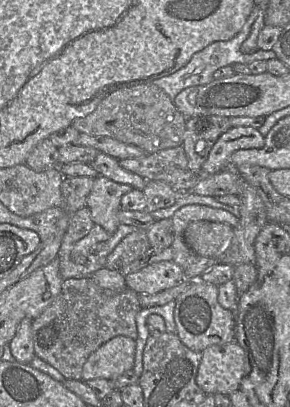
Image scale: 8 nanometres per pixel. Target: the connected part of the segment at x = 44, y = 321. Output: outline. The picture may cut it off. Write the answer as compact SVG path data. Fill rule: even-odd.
M91 277L65 279L59 295L33 320L32 339L35 356L56 368L66 379L81 380L85 362L101 345L116 336L126 336L136 341L136 315L141 309L139 294L128 287L122 292L113 292L98 286Z

